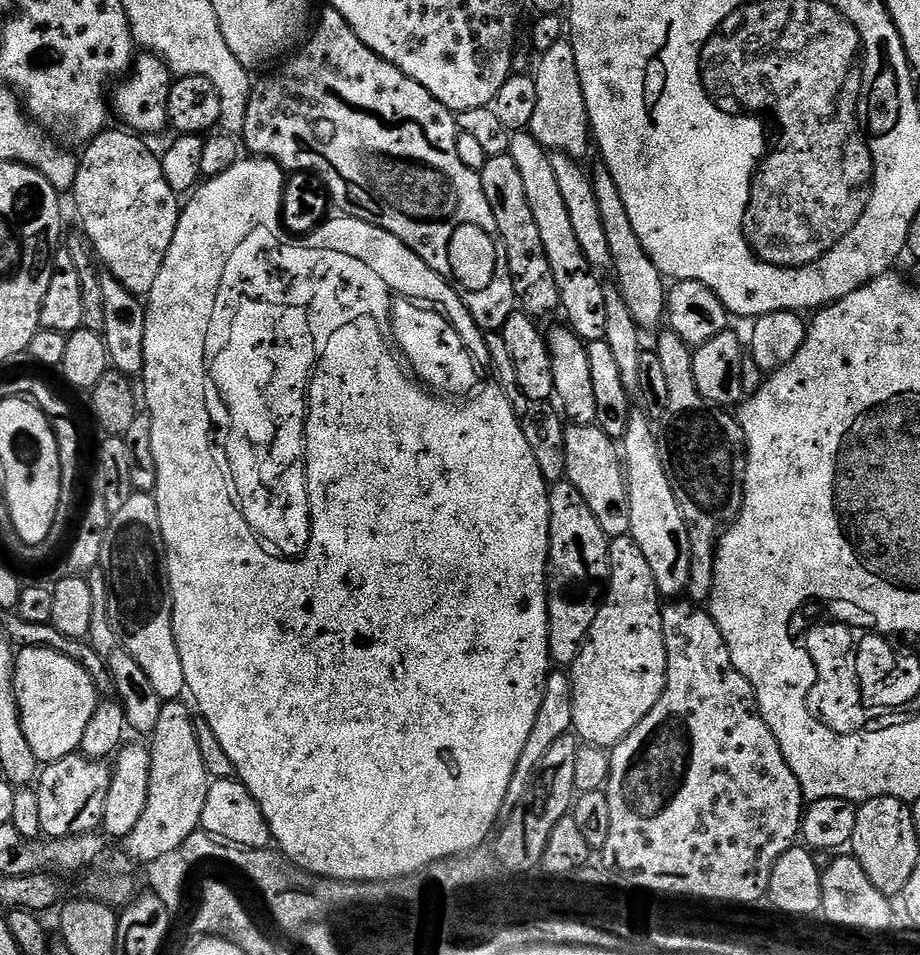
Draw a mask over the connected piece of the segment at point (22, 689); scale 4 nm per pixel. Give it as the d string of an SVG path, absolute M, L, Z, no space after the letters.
M24 646L16 654L14 686L26 742L41 765L73 755L98 703L95 682L86 668L56 649Z

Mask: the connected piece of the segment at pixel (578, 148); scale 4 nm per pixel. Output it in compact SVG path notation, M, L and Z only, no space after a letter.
M561 38L550 49L539 53L534 79L538 86L538 107L527 131L549 153L564 152L574 160L583 161L584 155L594 144L592 126L588 122L586 98L582 94L582 82L578 78L578 66L574 62L572 45Z

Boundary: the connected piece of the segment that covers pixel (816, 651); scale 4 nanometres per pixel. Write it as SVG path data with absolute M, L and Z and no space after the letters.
M840 622L818 624L804 638L805 648L811 654L816 670L816 682L807 698L808 709L828 728L843 736L865 727L866 706L857 699L857 643L857 635L854 636L851 628Z

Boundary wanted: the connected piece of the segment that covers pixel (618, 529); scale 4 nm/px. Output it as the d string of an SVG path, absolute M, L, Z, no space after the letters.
M572 424L565 431L565 470L567 480L578 486L578 494L586 498L590 514L598 518L598 526L602 526L609 538L627 536L631 533L628 481L621 449L613 437L597 426Z

